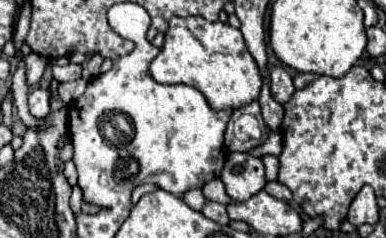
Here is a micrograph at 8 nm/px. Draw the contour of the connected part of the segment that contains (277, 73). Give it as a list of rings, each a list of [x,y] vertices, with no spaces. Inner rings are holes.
[[[273,67],[271,69],[269,87],[271,87],[273,99],[277,99],[277,103],[281,103],[281,105],[285,105],[293,97],[293,91],[295,91],[293,79],[283,67]]]

